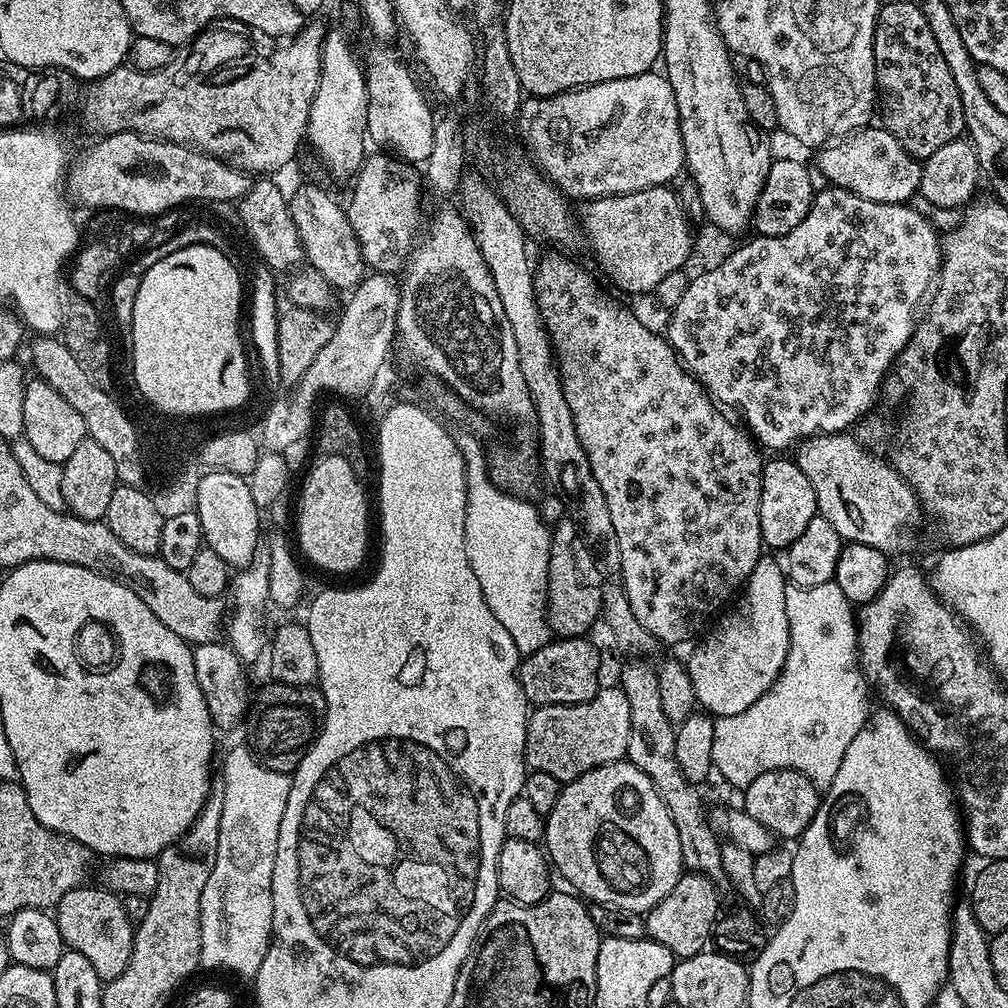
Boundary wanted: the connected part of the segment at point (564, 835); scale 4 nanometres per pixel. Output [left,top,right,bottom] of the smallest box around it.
[542,759,685,914]

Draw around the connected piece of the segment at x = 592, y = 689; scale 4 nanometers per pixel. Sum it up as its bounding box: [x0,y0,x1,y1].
[522,638,602,705]

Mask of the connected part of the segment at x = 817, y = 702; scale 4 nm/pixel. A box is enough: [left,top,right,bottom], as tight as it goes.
[712,579,870,790]

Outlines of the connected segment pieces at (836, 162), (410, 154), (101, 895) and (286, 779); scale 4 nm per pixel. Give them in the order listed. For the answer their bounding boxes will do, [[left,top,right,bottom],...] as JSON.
[[816,126,921,204],[363,42,437,162],[54,886,134,982],[200,751,292,978]]

